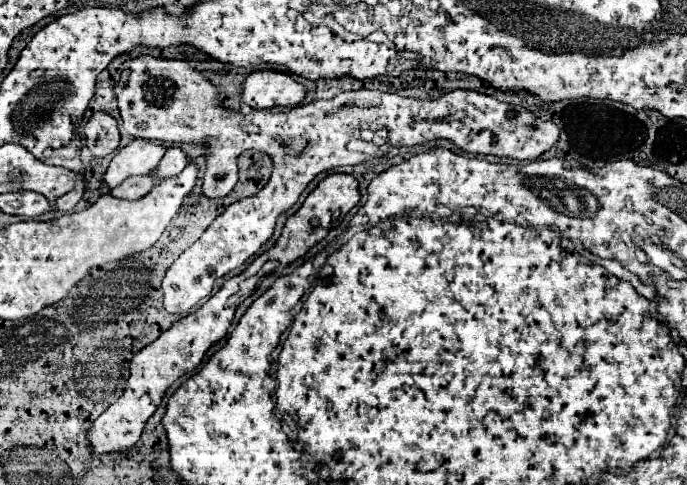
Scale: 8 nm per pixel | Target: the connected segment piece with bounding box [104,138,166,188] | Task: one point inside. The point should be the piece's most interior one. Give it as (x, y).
(140, 156)

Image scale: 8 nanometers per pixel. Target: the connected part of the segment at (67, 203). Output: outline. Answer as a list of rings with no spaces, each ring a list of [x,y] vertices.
[[[72,190],[72,192],[68,192],[68,194],[64,194],[64,196],[60,196],[54,204],[54,210],[62,210],[62,212],[70,212],[76,204],[78,204],[78,200],[82,198],[82,194],[84,194],[84,190]]]

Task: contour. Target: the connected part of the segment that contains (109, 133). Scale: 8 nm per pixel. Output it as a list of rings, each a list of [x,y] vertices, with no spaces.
[[[94,112],[86,124],[86,146],[98,158],[108,156],[120,144],[118,124],[106,112]]]

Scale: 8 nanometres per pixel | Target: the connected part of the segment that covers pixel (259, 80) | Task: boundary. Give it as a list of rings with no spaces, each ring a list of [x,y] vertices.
[[[254,70],[242,92],[242,104],[250,108],[292,108],[304,102],[306,88],[296,82],[288,72],[278,70]]]

